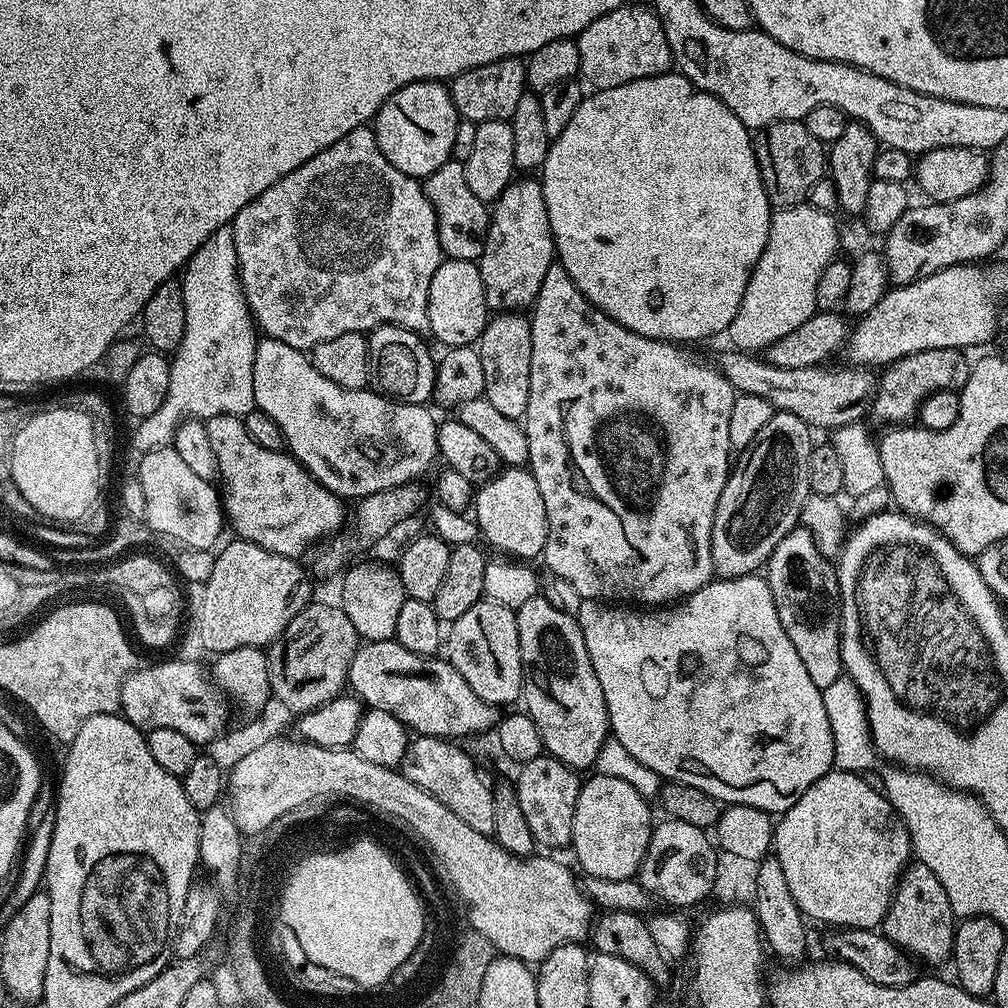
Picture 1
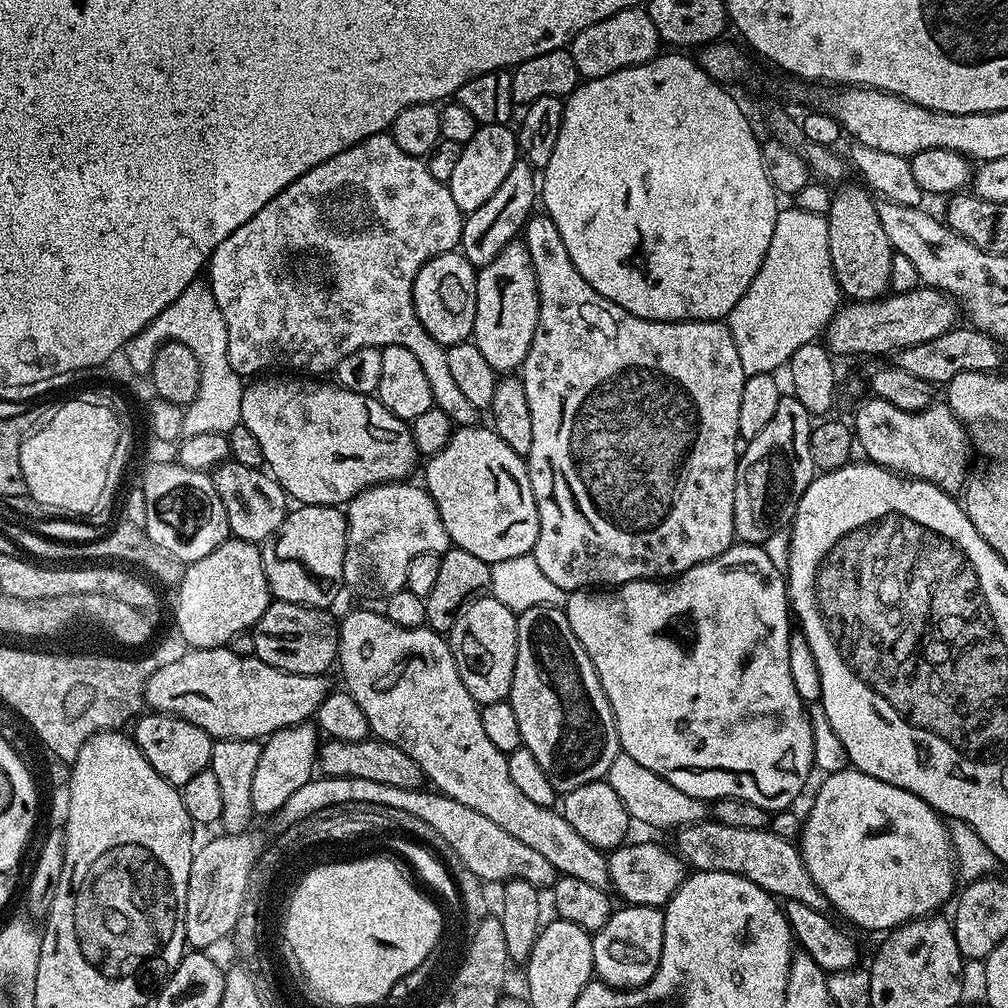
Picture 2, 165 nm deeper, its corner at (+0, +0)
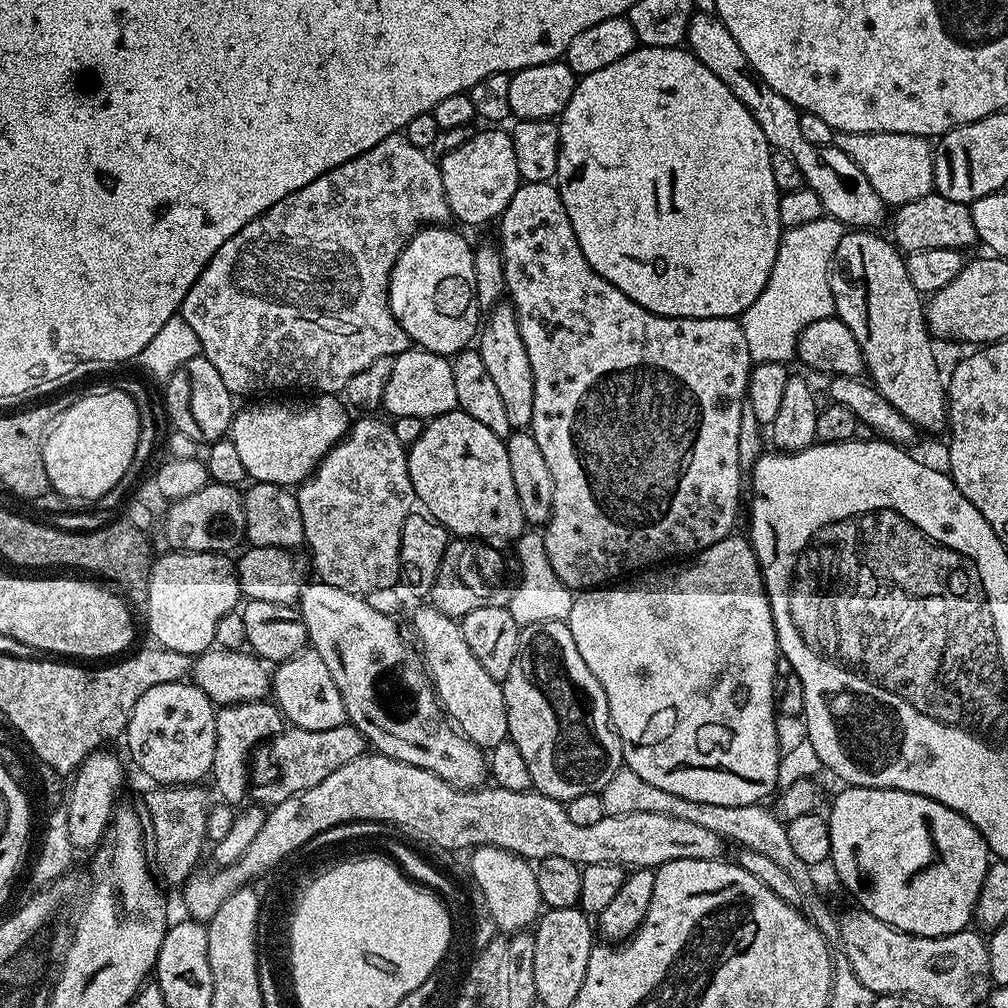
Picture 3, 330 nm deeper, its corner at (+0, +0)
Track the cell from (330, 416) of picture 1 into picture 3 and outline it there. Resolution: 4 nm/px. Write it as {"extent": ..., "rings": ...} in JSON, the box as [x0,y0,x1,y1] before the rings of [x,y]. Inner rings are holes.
{"extent":[230,394,350,486],"rings":[[[316,394],[311,398],[313,400],[309,404],[303,404],[300,400],[260,398],[257,404],[235,409],[230,438],[253,481],[299,486],[320,465],[320,459],[347,436],[350,415],[341,397]]]}

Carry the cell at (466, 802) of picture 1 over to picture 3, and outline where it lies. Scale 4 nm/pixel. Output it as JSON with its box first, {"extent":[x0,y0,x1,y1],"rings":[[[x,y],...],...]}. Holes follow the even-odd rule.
{"extent":[268,722,366,805],"rings":[[[345,722],[342,726],[334,726],[334,730],[302,730],[291,726],[273,736],[270,741],[272,756],[280,767],[276,781],[268,788],[269,805],[286,802],[294,794],[302,790],[310,790],[310,786],[318,786],[318,782],[330,778],[334,770],[346,766],[346,762],[354,762],[354,758],[365,755],[366,741],[360,731]]]}

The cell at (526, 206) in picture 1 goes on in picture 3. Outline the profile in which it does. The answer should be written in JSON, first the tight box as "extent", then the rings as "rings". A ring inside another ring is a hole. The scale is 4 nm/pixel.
{"extent":[478,302,534,430],"rings":[[[500,302],[483,317],[478,332],[478,351],[502,397],[510,426],[513,430],[527,429],[534,414],[534,374],[530,370],[530,358],[526,358],[526,346],[522,343],[516,311],[511,303]]]}

